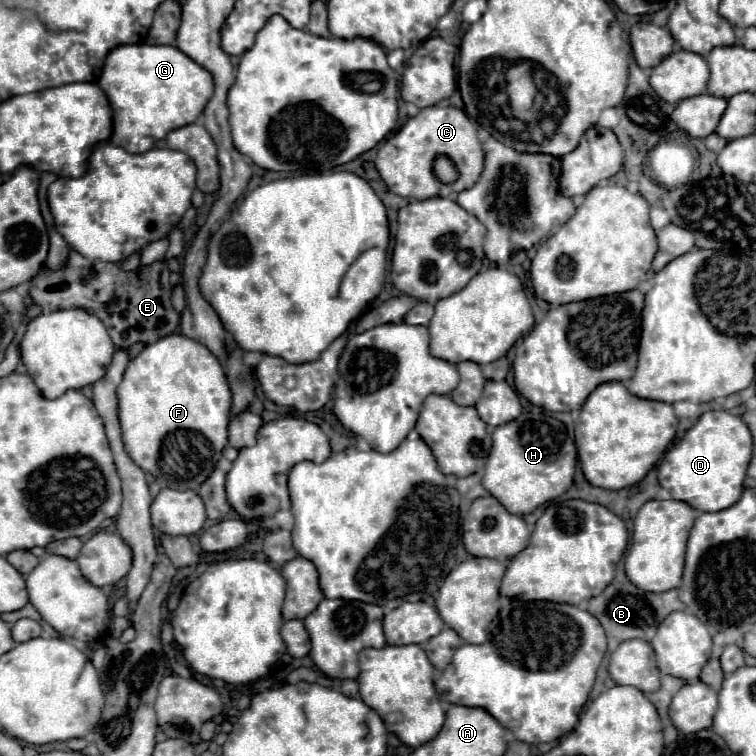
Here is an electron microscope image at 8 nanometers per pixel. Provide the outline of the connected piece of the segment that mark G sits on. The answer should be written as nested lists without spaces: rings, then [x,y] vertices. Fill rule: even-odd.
[[[120,45],[106,57],[98,81],[114,111],[112,143],[128,153],[144,153],[170,131],[194,123],[214,93],[212,75],[178,47],[170,45]]]

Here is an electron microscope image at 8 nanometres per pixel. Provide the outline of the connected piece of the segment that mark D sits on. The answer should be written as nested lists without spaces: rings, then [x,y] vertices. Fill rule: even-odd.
[[[706,411],[700,415],[700,419],[690,427],[682,441],[678,441],[668,453],[664,455],[658,465],[658,481],[664,489],[672,493],[672,499],[686,501],[694,509],[700,511],[722,511],[726,507],[732,507],[740,495],[742,495],[742,483],[746,477],[748,461],[752,457],[752,435],[748,425],[744,421],[728,411]]]

